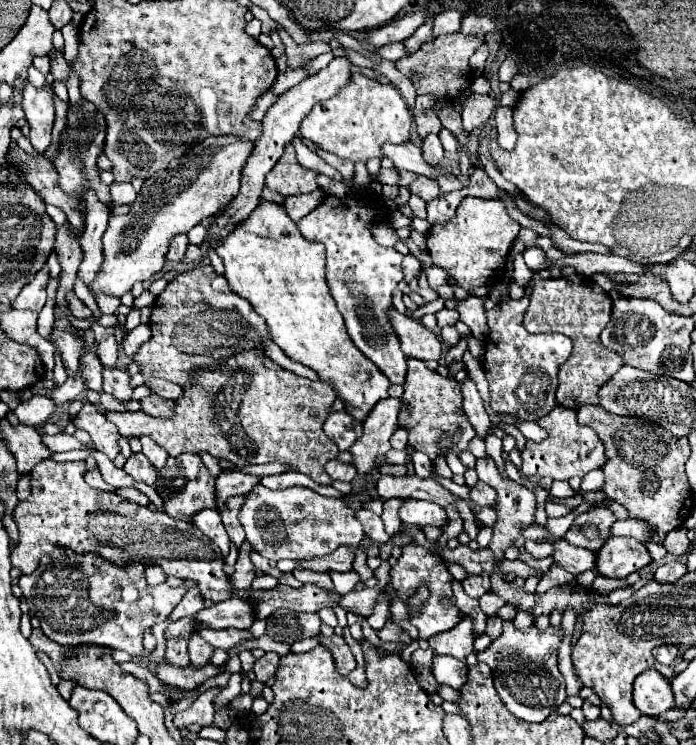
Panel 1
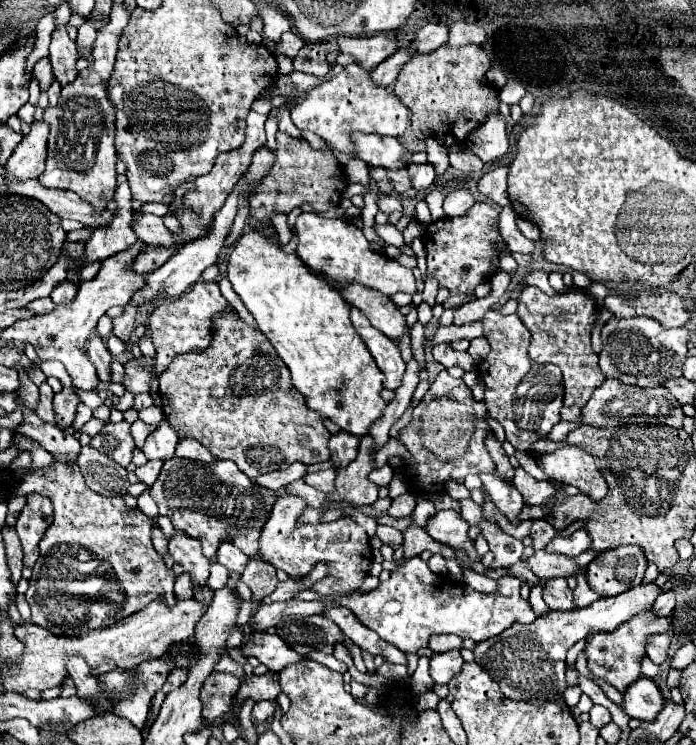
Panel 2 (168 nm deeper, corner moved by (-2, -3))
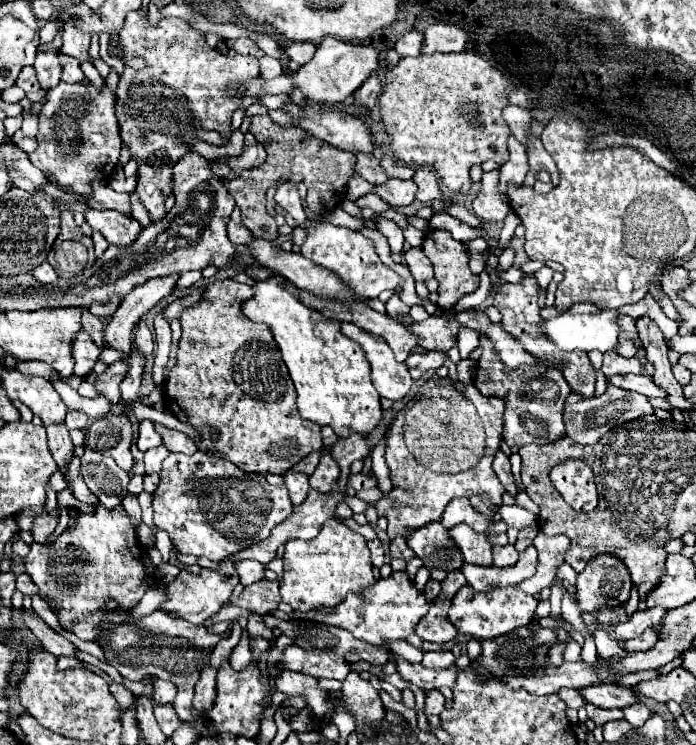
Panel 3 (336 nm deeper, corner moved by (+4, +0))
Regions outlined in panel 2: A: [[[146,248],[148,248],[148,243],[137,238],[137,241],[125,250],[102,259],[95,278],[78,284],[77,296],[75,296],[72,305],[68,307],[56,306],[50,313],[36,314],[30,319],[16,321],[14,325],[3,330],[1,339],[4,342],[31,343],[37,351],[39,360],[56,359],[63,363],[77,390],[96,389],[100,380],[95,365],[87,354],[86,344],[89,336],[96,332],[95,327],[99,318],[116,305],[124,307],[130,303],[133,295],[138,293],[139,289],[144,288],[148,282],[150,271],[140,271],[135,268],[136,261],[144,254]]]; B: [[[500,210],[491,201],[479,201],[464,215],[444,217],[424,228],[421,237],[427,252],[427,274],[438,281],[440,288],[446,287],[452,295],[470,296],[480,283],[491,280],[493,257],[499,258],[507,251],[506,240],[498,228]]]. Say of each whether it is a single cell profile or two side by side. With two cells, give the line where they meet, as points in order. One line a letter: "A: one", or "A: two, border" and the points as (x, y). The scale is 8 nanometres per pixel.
A: one
B: one

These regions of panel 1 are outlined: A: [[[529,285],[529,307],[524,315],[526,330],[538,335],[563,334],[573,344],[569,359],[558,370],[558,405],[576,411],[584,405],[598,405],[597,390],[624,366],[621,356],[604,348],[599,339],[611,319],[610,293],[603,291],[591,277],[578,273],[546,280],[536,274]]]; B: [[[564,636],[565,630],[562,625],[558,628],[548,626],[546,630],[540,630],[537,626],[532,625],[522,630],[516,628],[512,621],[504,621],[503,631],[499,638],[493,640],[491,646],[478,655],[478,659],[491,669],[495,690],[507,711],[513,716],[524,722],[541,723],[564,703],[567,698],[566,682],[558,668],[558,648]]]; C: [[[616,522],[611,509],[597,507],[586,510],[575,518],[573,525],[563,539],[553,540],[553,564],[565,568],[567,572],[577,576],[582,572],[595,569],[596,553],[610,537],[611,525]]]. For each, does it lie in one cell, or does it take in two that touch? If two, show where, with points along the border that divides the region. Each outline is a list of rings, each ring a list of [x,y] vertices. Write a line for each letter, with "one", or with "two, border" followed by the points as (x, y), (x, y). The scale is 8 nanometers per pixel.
A: one
B: one
C: two, border (563, 539), (573, 545), (596, 552)

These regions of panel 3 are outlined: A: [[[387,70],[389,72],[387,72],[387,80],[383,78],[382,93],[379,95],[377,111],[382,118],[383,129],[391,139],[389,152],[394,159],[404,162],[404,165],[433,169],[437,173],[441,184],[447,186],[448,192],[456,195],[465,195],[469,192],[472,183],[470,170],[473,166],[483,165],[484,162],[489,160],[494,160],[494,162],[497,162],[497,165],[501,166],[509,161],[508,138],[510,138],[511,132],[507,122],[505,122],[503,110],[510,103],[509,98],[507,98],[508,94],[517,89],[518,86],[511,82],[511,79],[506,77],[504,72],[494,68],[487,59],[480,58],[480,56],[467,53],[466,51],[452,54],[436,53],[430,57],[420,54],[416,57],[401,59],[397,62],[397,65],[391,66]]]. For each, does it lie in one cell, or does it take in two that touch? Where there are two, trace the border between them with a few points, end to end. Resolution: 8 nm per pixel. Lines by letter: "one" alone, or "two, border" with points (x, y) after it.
A: one

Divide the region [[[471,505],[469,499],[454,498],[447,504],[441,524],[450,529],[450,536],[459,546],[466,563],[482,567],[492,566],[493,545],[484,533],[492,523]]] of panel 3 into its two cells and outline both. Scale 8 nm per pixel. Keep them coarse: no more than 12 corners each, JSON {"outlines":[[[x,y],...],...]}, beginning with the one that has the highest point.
{"outlines":[[[469,499],[447,504],[441,524],[467,524],[478,534],[492,523],[472,508]],[[467,524],[450,529],[466,563],[494,565],[493,545]]]}

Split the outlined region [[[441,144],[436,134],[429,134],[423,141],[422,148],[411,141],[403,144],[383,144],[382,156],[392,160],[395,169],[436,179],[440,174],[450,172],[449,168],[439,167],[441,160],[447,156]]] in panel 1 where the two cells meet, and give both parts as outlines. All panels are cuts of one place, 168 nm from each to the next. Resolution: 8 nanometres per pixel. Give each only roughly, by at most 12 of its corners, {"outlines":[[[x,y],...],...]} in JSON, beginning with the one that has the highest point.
{"outlines":[[[436,134],[423,141],[422,156],[438,166],[447,156]],[[411,141],[383,144],[395,169],[436,179],[449,168],[431,166]]]}

